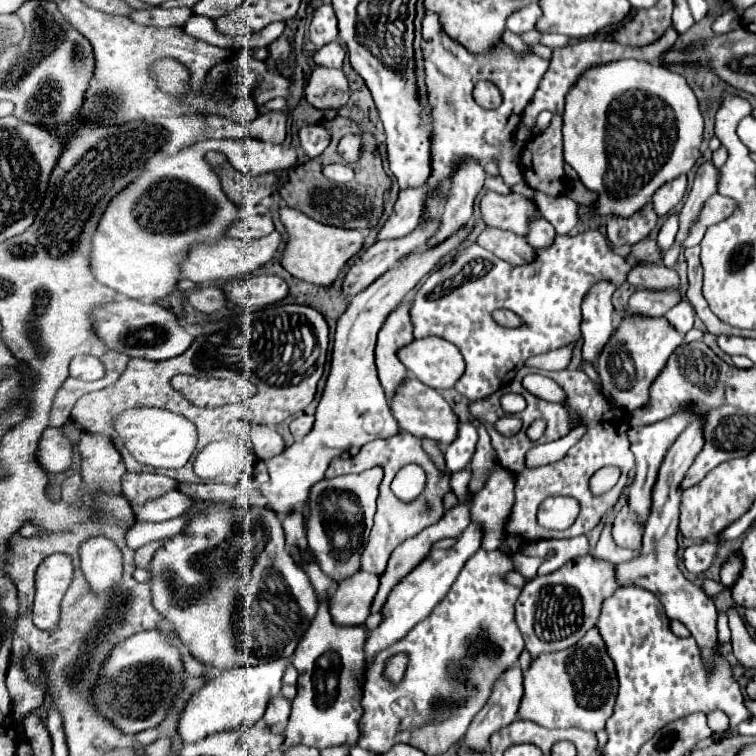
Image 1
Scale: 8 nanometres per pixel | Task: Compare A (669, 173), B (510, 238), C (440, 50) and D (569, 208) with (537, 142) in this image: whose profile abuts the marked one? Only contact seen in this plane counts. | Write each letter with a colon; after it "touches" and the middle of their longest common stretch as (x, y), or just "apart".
A: touches (562, 138)
B: apart
C: touches (521, 172)
D: touches (549, 194)

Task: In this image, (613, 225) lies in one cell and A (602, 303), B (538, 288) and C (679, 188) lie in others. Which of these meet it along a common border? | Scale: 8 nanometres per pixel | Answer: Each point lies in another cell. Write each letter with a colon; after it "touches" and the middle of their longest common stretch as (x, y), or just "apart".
A: apart
B: touches (609, 242)
C: touches (654, 210)

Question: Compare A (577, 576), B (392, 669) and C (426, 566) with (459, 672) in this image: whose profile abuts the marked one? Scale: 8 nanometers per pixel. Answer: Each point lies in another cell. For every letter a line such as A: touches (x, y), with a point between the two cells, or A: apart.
A: touches (516, 621)
B: touches (405, 668)
C: touches (430, 613)

